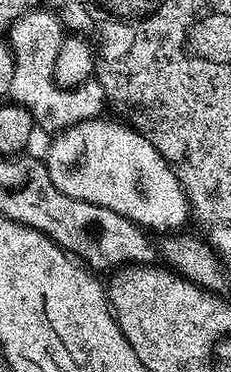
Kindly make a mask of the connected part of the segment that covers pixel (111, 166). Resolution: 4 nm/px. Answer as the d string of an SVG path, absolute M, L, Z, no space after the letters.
M103 120L75 123L48 142L49 154L44 154L43 160L51 183L55 183L55 187L71 199L107 207L107 211L115 211L115 215L123 215L142 229L152 231L154 234L173 235L184 230L186 228L184 225L191 221L191 210L173 166L168 165L163 155L159 155L159 151L144 133L136 128L128 129L127 126L119 125L115 121Z

